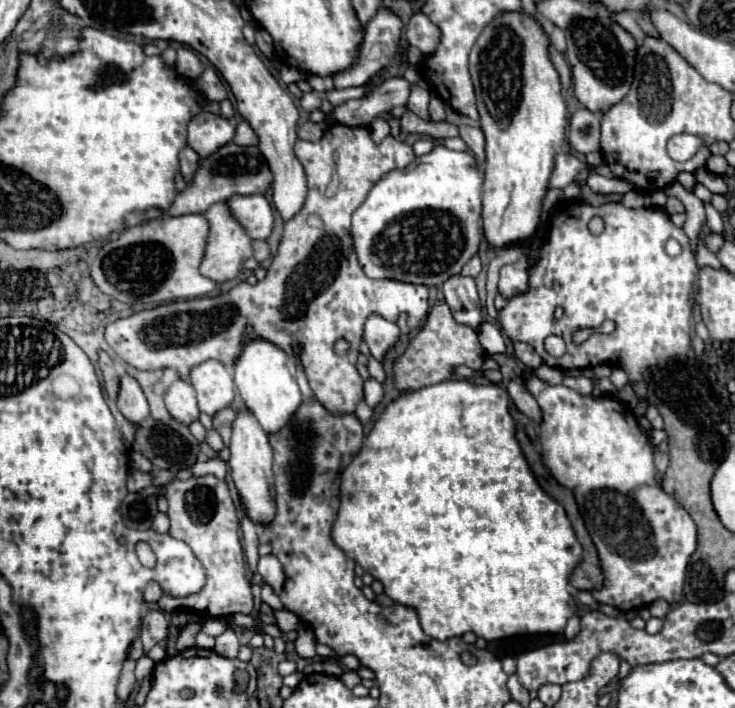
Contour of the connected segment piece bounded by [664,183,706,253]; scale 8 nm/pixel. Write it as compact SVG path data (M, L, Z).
M672 183L670 187L664 189L666 195L674 195L678 197L684 207L686 207L686 223L684 223L684 233L688 235L690 239L690 245L692 245L692 253L696 253L696 245L698 245L698 235L704 227L704 221L706 221L706 213L703 202L698 199L693 193L688 193L680 183Z

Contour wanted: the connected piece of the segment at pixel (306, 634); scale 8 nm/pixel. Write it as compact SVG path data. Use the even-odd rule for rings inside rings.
M301 624L297 628L297 639L295 640L295 650L303 659L314 658L316 654L315 635L313 631Z

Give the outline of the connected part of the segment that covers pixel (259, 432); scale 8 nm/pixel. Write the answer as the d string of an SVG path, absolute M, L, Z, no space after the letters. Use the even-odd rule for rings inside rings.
M246 409L238 413L234 427L232 427L232 441L230 441L230 473L234 485L240 495L240 503L246 511L246 517L252 523L268 525L274 519L274 497L272 497L272 447L268 443L268 435L260 427L258 419Z

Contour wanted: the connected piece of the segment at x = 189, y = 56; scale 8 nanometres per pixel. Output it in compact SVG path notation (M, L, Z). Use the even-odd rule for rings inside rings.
M180 47L178 49L176 71L178 71L178 75L188 77L188 79L198 79L202 75L202 63L190 47Z

